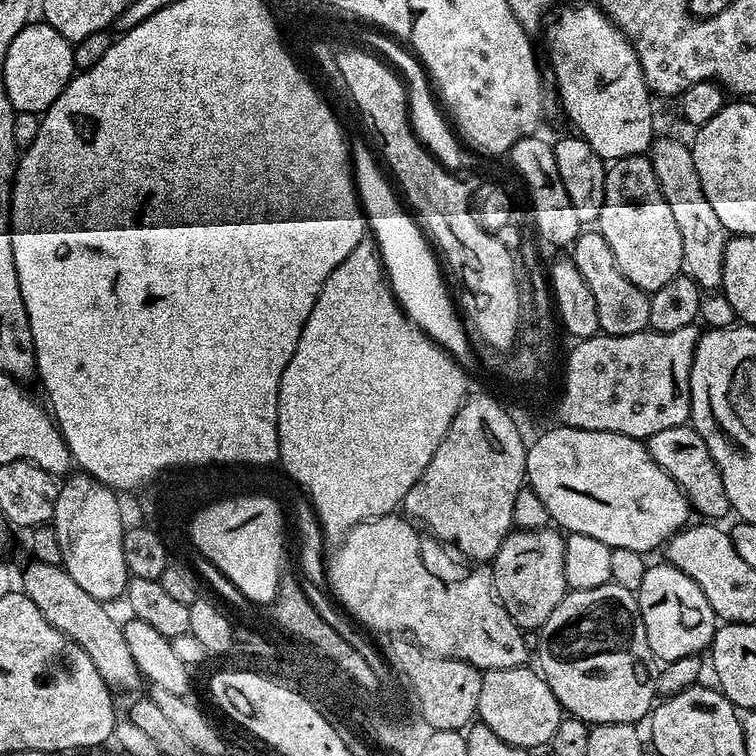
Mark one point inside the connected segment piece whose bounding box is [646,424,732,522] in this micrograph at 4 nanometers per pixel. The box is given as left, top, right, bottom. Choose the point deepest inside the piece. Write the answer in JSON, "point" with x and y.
{"point":[680,451]}

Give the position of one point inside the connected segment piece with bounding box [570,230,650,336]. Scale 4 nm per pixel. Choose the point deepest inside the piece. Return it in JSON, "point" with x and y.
{"point":[623,308]}

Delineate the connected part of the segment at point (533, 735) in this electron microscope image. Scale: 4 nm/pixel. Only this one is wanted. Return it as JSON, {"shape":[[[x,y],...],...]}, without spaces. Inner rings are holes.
{"shape":[[[531,667],[487,669],[482,678],[482,694],[478,698],[479,723],[490,726],[502,742],[519,748],[535,750],[551,745],[554,730],[558,730],[562,719],[562,709],[558,698],[550,690],[539,671]]]}

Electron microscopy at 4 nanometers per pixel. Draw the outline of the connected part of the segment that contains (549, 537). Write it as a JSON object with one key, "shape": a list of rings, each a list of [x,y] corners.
{"shape":[[[552,526],[533,532],[513,530],[490,561],[490,579],[496,599],[522,630],[541,628],[546,618],[554,614],[554,606],[558,606],[569,591],[564,577],[564,542],[565,537]]]}

